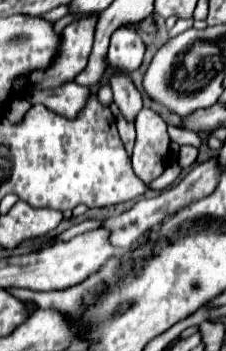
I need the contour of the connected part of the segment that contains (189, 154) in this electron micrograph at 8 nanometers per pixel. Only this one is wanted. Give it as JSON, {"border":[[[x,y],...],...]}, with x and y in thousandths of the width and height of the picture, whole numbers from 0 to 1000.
{"border":[[[819,413],[819,419],[810,419],[810,453],[792,453],[801,476],[845,476],[845,470],[863,464],[872,442],[881,442],[881,425],[872,425],[872,419],[854,419],[854,413]]]}

